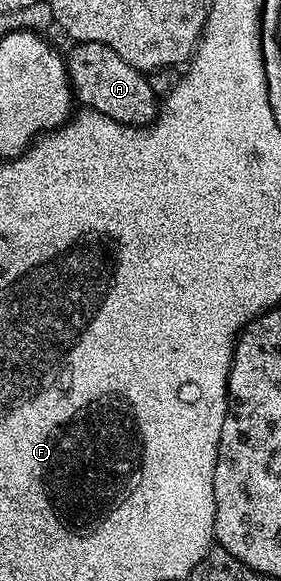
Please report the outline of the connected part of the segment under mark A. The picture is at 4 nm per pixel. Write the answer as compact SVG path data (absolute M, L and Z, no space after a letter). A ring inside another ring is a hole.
M78 41L67 53L69 84L73 86L73 95L78 102L82 101L85 109L107 115L120 125L150 125L159 112L159 97L153 93L148 76L141 70L131 67L111 47L103 43Z

